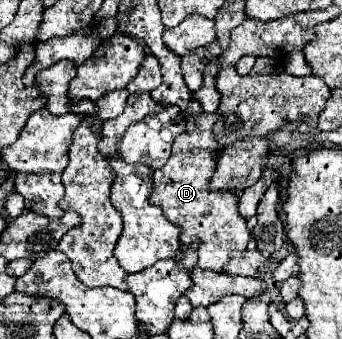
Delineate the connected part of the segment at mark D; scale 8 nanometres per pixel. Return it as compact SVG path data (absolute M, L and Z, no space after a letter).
M198 114L194 132L182 132L174 138L172 156L164 168L154 170L154 190L150 204L160 206L164 216L180 226L180 242L202 242L198 246L198 266L220 272L232 252L244 252L252 242L246 220L238 214L238 196L234 192L210 192L208 182L216 168L212 126L218 114Z

